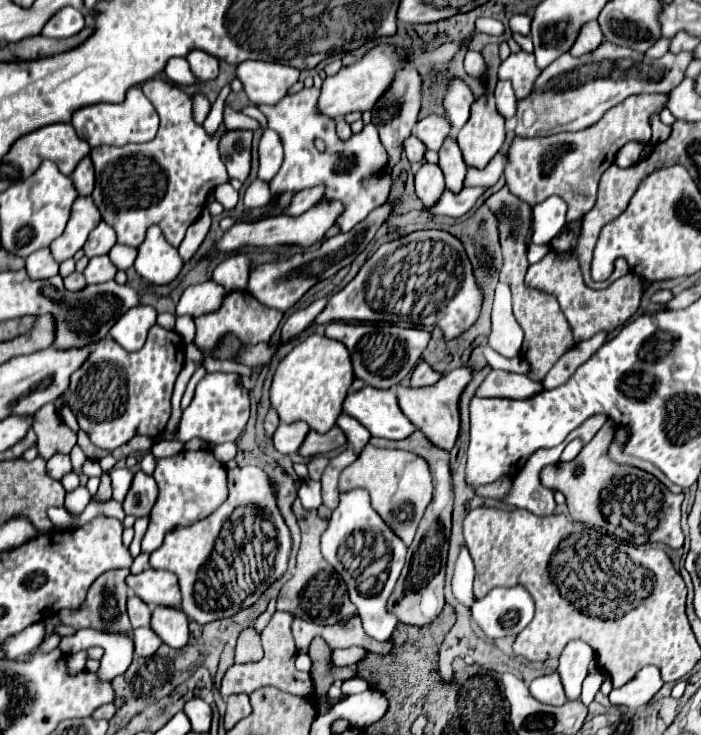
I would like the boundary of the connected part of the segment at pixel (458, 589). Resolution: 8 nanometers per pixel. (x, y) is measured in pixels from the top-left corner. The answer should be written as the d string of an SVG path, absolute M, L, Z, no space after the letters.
M462 546L456 566L454 566L454 576L452 576L452 592L456 600L464 606L472 606L476 600L472 594L472 580L474 580L474 564L468 554L468 548Z

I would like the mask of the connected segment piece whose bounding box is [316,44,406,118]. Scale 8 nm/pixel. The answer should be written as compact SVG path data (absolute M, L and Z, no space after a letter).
M380 44L376 48L372 48L362 60L358 60L356 64L350 64L346 68L342 68L338 74L328 76L322 84L320 90L320 98L316 104L318 114L328 116L328 118L340 118L346 116L348 112L364 112L364 110L372 110L374 108L374 100L380 98L380 94L386 92L386 86L390 84L390 78L394 78L394 70L402 68L402 60L404 60L406 52L394 46L386 46Z

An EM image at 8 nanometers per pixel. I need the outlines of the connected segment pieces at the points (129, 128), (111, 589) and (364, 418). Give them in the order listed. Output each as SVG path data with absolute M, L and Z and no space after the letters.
M134 86L128 90L126 100L122 104L100 102L100 104L92 104L92 106L84 106L76 110L72 116L72 126L76 134L82 140L86 140L92 148L102 144L124 146L130 142L150 142L150 138L154 138L158 130L158 114L154 106L150 106L150 100L142 94L140 86Z
M118 568L118 570L108 570L104 574L100 574L90 590L88 590L88 596L86 600L82 602L80 608L76 610L58 610L58 620L66 626L72 626L72 628L94 628L98 632L114 632L114 634L130 634L132 626L130 626L130 620L128 620L128 614L126 614L126 574L130 570L126 568Z
M364 386L358 392L348 392L342 410L356 418L372 436L402 440L416 430L398 406L396 388L380 390L374 386Z

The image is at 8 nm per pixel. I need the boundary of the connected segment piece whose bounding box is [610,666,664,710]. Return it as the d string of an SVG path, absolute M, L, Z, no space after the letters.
M644 666L632 680L628 680L622 688L614 688L610 692L610 702L616 706L626 708L640 708L646 706L652 696L662 688L662 678L658 674L656 666Z

